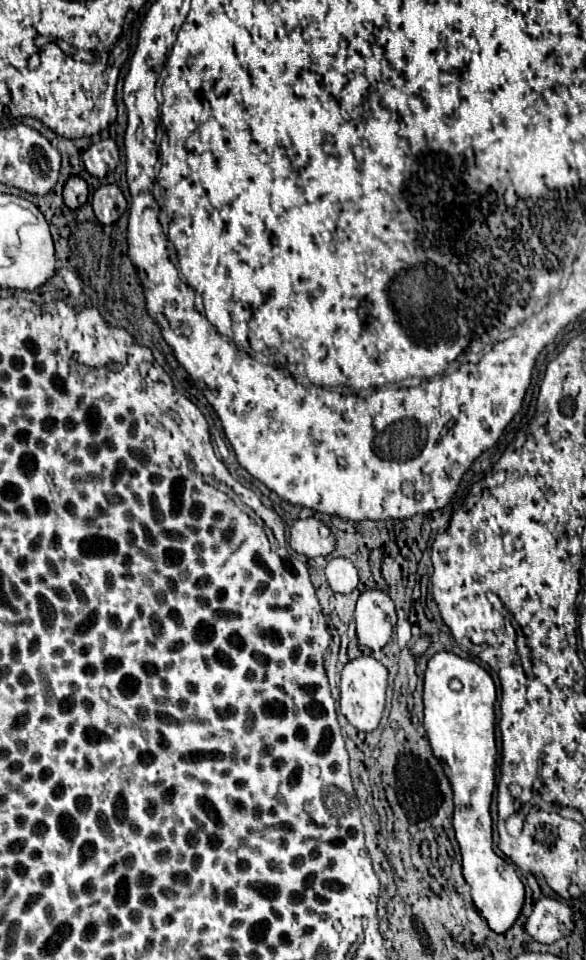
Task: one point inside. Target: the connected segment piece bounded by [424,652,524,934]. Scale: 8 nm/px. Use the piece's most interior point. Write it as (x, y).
(461, 726)

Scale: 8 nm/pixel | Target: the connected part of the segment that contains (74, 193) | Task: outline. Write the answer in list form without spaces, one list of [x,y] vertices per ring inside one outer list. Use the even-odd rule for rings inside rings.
[[[70,176],[64,184],[64,202],[70,210],[78,210],[88,200],[88,184],[80,176]]]

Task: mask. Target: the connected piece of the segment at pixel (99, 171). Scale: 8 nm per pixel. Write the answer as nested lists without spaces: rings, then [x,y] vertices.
[[[110,138],[100,140],[100,142],[92,144],[92,146],[84,152],[82,160],[84,160],[86,170],[88,170],[92,176],[96,176],[96,178],[102,180],[102,178],[106,178],[108,174],[112,174],[114,168],[116,168],[116,164],[118,164],[118,146],[116,146],[116,142],[110,140]]]

